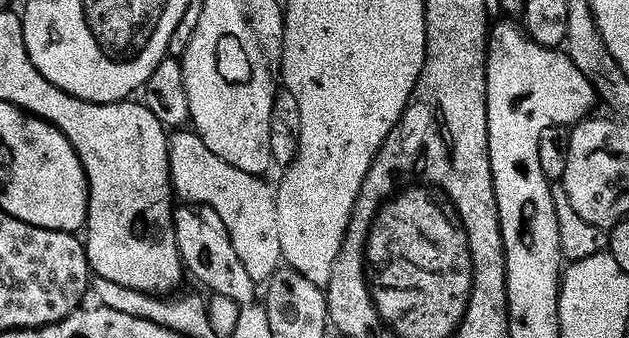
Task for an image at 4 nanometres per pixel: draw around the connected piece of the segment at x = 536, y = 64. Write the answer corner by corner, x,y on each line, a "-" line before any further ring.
493,24
488,38
488,126
490,127
490,167
494,171
494,191
498,199
498,215
500,216
500,226
502,227
502,239
504,240
504,254
506,255
506,287
508,288
508,301
560,301
560,282
562,275
556,271
556,235
558,233
558,215
552,217
554,199
548,201
548,194
552,192
552,185
544,189
545,181
540,181
540,173
546,169
545,162
536,165
536,137
545,140
546,135
540,132
543,129
548,131
544,125
548,125
551,130
555,130
560,125
575,127
589,116
588,113
595,105
598,105
598,94
592,85
592,80
582,73
572,62
572,58
567,52
560,49
547,49
531,39
526,39
526,33
519,24
516,25
496,25

